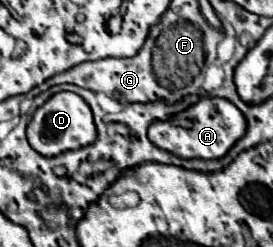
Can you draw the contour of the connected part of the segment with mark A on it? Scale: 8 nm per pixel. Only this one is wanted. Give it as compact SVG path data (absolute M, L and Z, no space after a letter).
M201 98L195 106L173 116L167 122L155 122L149 128L149 140L183 160L201 158L201 160L219 160L233 148L233 144L245 136L247 122L245 116L225 98Z

